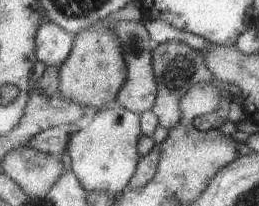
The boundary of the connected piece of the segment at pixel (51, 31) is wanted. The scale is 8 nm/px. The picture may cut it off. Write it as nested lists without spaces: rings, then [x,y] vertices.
[[[45,19],[36,37],[36,56],[43,67],[61,67],[68,61],[75,35]]]

